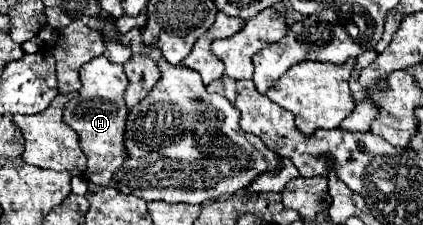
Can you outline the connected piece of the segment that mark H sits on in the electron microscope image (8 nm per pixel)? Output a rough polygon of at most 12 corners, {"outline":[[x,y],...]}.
{"outline":[[98,56],[64,108],[86,178],[108,186],[126,162],[128,78]]}

